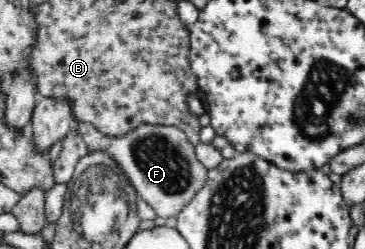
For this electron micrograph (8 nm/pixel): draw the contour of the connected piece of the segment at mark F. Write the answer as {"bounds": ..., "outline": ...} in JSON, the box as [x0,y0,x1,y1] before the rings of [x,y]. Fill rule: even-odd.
{"bounds":[106,124,208,217],"outline":[[[141,124],[124,136],[111,136],[106,154],[117,162],[126,178],[138,193],[139,199],[146,201],[156,213],[156,217],[176,217],[195,194],[205,185],[208,169],[196,158],[194,145],[186,133],[174,125]]]}

